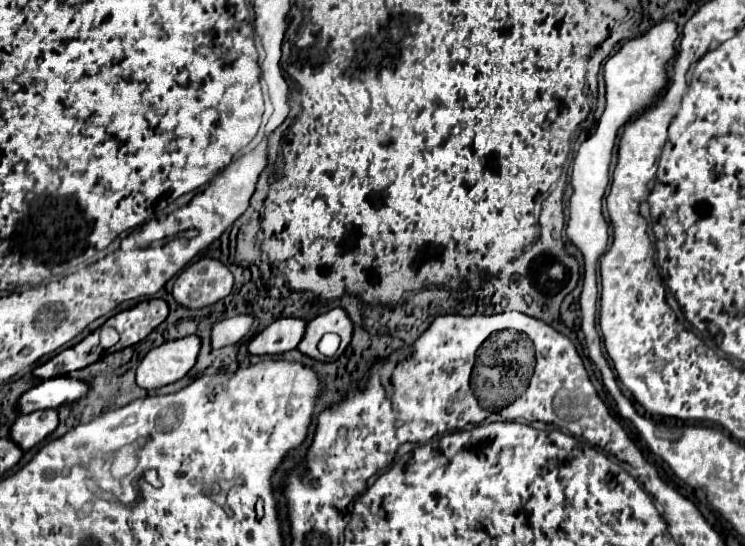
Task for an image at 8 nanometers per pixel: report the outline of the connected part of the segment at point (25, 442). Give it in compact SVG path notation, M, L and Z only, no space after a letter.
M36 410L32 414L18 416L10 428L10 440L18 444L24 452L40 444L58 426L56 410Z

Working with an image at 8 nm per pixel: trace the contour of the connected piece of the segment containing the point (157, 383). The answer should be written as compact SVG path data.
M186 336L152 348L136 368L138 386L152 390L172 384L188 374L200 350L200 338Z

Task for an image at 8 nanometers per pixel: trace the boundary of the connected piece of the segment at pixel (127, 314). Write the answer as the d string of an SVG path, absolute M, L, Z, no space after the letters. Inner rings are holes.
M146 300L136 304L130 310L124 310L108 320L108 326L114 326L120 334L116 350L132 346L144 340L158 324L168 316L168 304L164 300Z

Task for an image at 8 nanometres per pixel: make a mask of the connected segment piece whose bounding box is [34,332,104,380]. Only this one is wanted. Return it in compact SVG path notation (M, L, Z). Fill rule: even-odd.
M92 332L90 336L86 336L82 342L78 342L76 346L62 350L60 354L56 354L54 358L50 358L46 364L34 368L34 376L42 378L42 380L50 380L50 378L58 378L58 376L66 376L68 372L74 370L82 370L90 364L94 364L96 360L100 360L100 356L104 354L104 350L100 348L98 342L98 334Z

